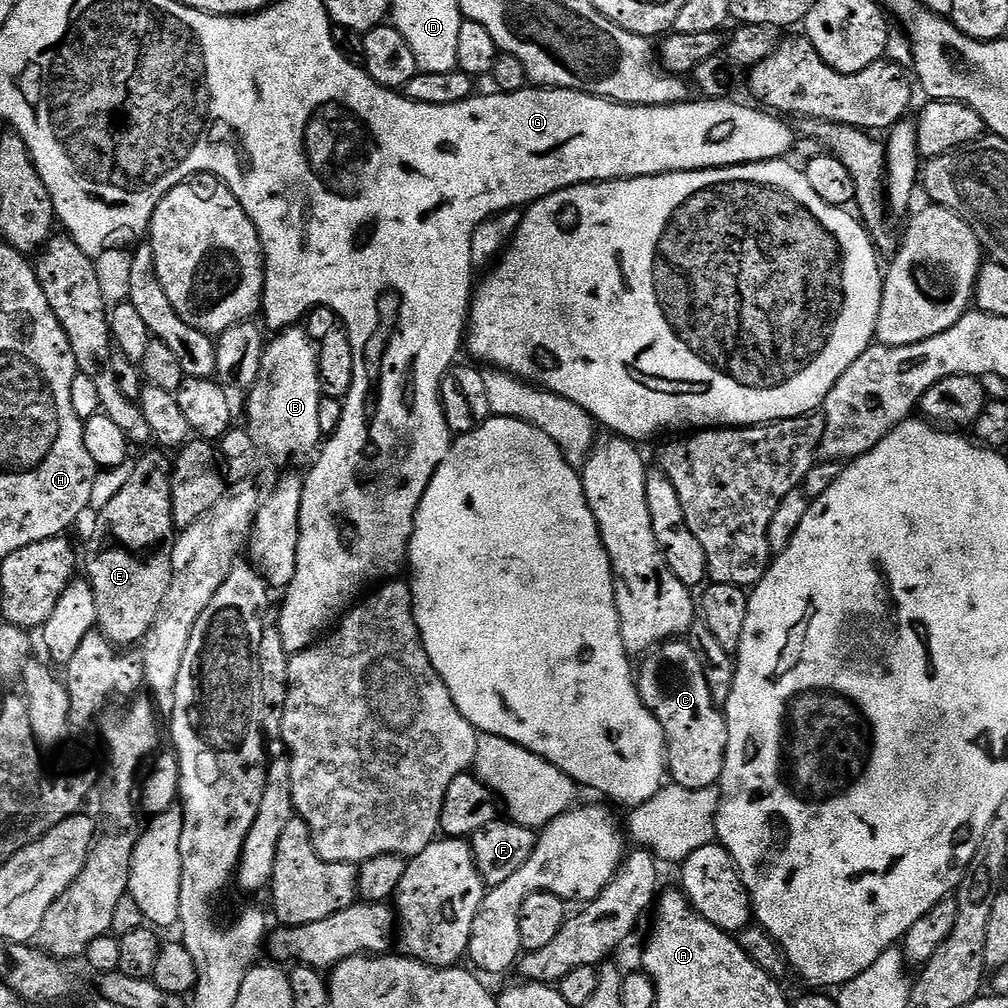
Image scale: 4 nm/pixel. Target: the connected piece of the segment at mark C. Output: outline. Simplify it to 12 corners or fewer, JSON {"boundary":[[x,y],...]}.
{"boundary":[[677,638],[634,679],[664,732],[671,783],[711,788],[728,730]]}

